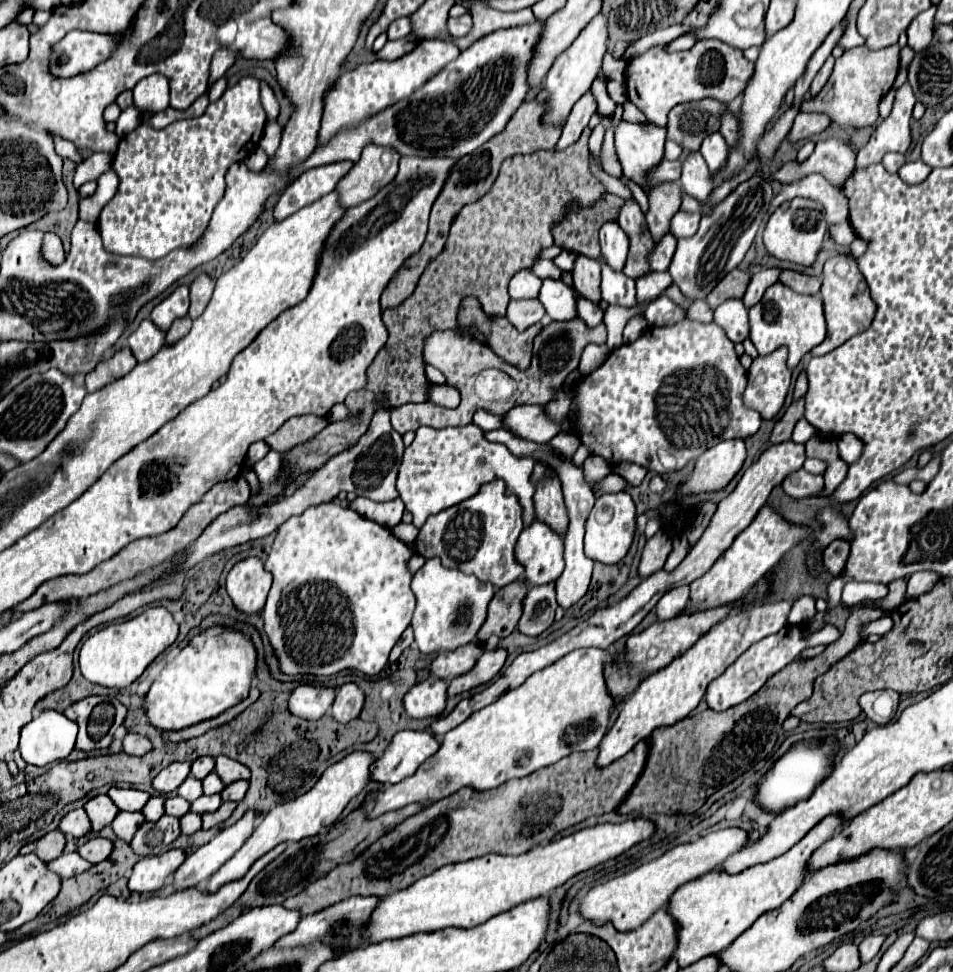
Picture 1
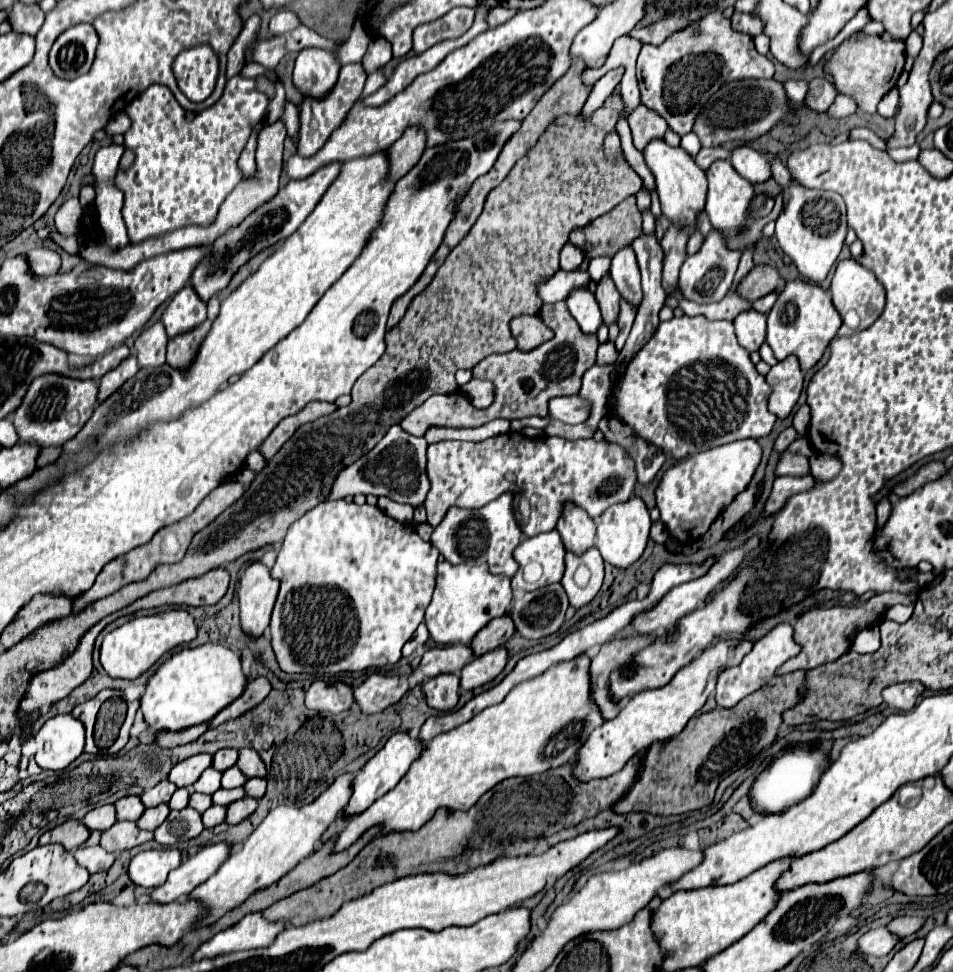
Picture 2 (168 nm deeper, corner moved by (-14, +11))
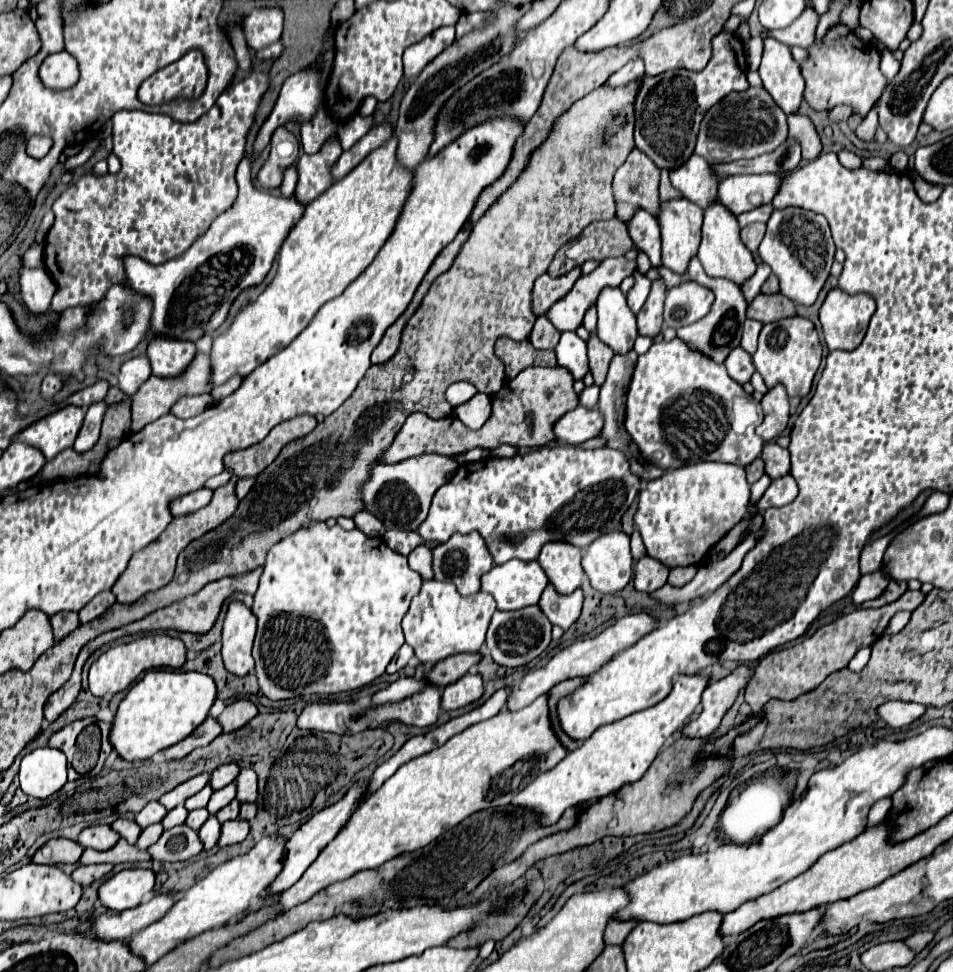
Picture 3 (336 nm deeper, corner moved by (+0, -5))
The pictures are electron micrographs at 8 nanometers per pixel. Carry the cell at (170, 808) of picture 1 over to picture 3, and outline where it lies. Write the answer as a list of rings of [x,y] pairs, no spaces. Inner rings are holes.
[[[205,808],[203,810],[191,810],[189,816],[187,816],[187,820],[185,820],[185,824],[189,828],[193,828],[193,830],[199,830],[207,818],[209,818],[209,812]]]

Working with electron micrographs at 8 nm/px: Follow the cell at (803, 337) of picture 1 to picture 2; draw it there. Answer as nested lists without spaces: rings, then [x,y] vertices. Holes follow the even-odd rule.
[[[793,280],[787,282],[775,306],[767,314],[767,344],[775,352],[777,360],[785,360],[787,356],[793,354],[797,356],[801,370],[807,372],[821,360],[825,348],[837,336],[839,326],[841,326],[841,316],[831,302],[831,294],[815,284]]]

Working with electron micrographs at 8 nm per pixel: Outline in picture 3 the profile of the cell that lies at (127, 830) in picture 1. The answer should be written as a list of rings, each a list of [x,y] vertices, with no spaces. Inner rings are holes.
[[[161,824],[147,826],[147,828],[141,832],[141,836],[139,836],[139,840],[137,840],[137,844],[135,844],[135,846],[137,846],[137,848],[141,848],[141,850],[149,848],[151,844],[155,844],[155,842],[159,840],[161,832],[163,832],[163,826],[161,826]]]

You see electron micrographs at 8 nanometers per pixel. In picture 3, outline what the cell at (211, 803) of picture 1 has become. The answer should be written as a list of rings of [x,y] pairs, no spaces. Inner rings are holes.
[[[233,800],[231,804],[227,804],[225,808],[221,808],[221,810],[215,814],[215,818],[221,820],[221,824],[227,822],[227,820],[235,820],[237,816],[239,816],[239,800]]]

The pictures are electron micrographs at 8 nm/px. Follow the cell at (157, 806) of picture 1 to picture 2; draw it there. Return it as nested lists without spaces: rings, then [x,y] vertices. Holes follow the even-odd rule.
[[[179,788],[173,796],[171,796],[171,802],[169,802],[169,808],[177,808],[177,810],[181,810],[181,808],[185,808],[187,804],[189,804],[189,790],[187,788]]]

